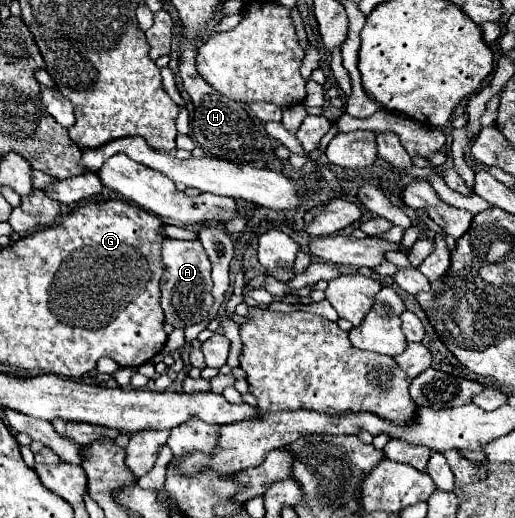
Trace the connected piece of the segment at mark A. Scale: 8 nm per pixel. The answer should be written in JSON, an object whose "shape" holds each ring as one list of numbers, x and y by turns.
{"shape":[[165,239,161,257,165,263,161,277,161,309,165,313,165,323,173,325,173,329,185,329,189,325,203,323,209,317,209,309,213,305,211,263,203,251,203,245,199,241]]}

